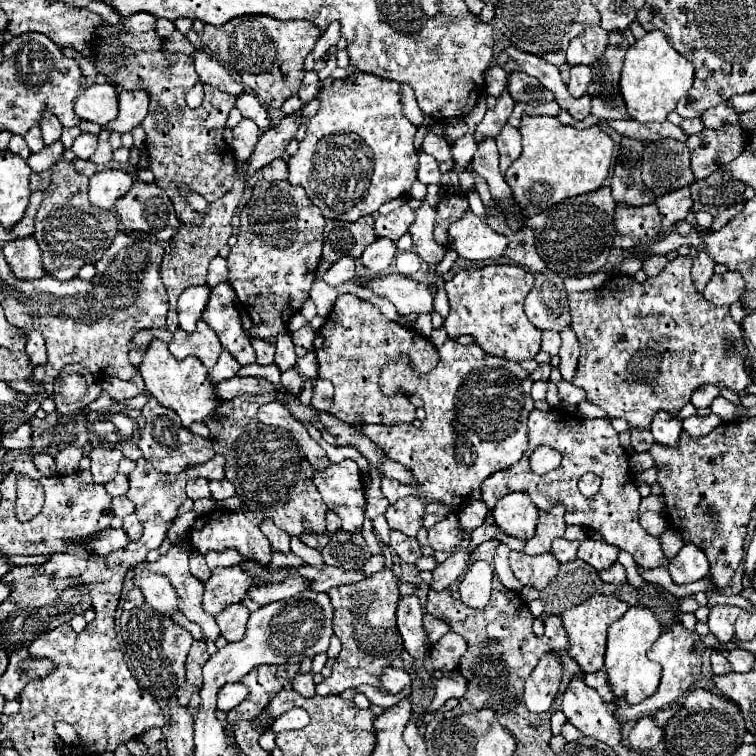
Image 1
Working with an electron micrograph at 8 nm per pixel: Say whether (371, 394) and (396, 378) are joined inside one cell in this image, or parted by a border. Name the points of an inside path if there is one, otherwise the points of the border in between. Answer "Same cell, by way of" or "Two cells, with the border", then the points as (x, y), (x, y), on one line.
Two cells, with the border (407, 395), (396, 394), (396, 396), (387, 396), (384, 394), (383, 389), (381, 389), (379, 381), (385, 365), (389, 361), (400, 359)

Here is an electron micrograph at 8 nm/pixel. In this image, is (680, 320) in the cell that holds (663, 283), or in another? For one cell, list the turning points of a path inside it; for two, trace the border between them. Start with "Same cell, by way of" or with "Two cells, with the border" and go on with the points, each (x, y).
Same cell, by way of (679, 299)

